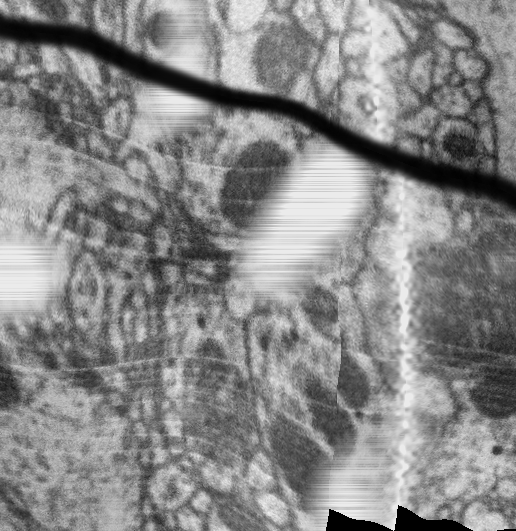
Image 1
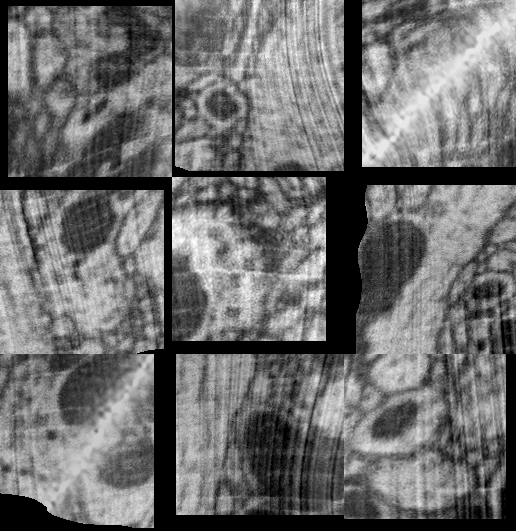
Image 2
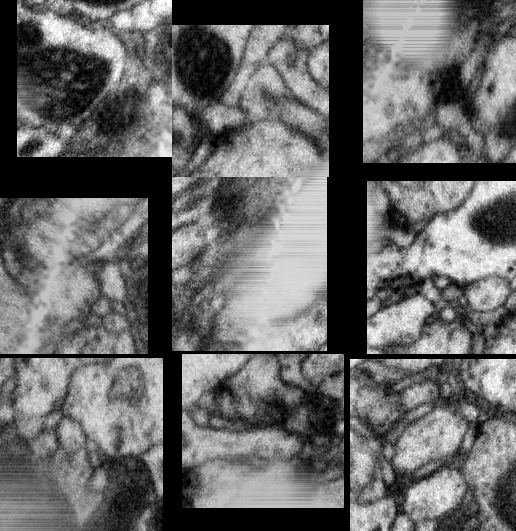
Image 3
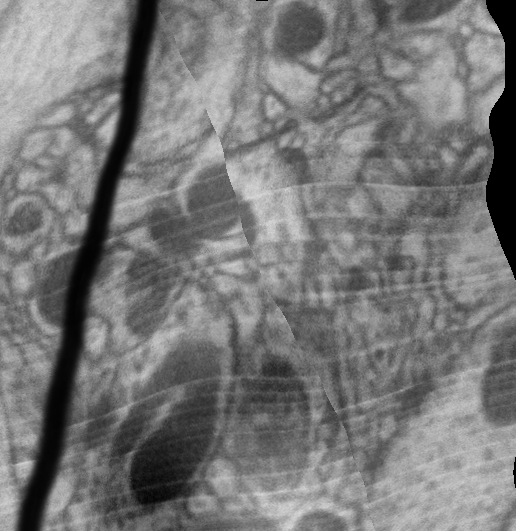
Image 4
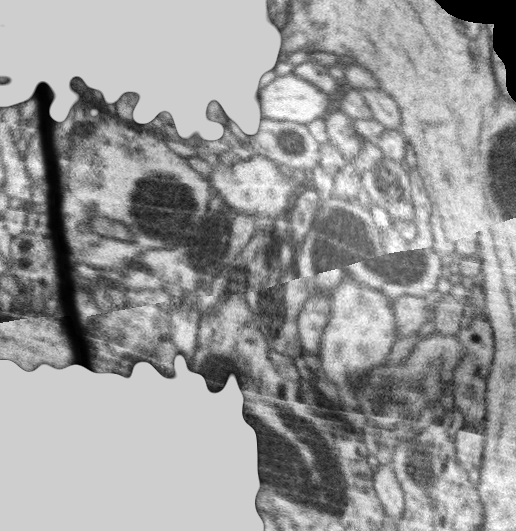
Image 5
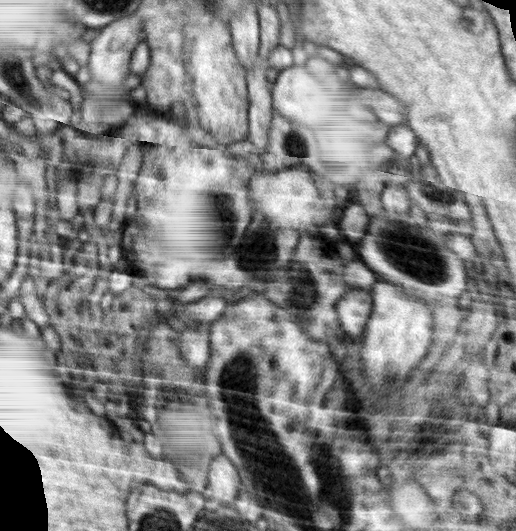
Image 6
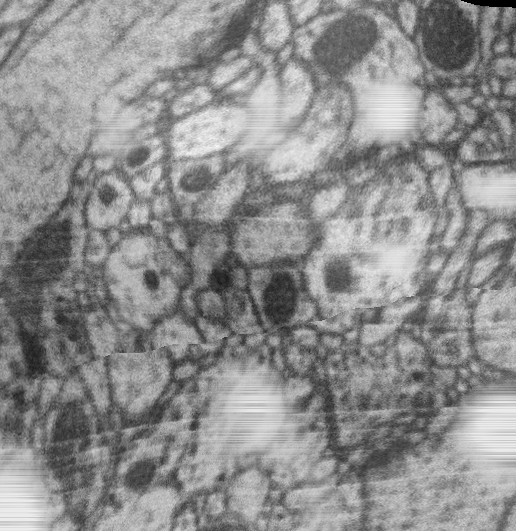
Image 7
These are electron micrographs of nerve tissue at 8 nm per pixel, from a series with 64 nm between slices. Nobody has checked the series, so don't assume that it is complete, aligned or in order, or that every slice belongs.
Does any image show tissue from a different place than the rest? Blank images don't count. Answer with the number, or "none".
3

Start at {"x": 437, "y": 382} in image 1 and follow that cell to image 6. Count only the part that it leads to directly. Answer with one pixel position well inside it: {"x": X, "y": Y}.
{"x": 411, "y": 502}

